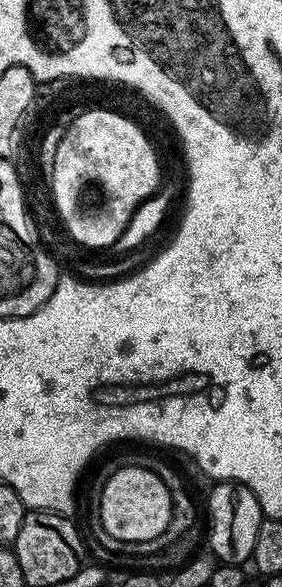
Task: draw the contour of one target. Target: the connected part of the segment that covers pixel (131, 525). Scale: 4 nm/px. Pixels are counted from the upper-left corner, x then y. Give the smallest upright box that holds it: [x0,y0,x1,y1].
[98,465,173,541]

